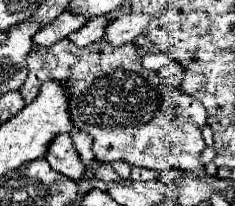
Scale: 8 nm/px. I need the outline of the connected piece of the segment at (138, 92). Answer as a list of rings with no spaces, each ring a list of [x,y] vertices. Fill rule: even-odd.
[[[68,37],[58,41],[52,47],[46,49],[32,49],[30,55],[26,57],[26,69],[28,77],[26,83],[20,87],[20,93],[26,103],[32,103],[40,91],[40,85],[44,81],[58,81],[68,89],[68,111],[70,111],[70,121],[76,131],[86,131],[90,133],[92,141],[92,153],[98,161],[126,161],[130,165],[138,167],[148,167],[154,171],[166,171],[170,167],[182,169],[182,171],[192,171],[198,177],[206,177],[204,165],[200,161],[200,153],[204,151],[204,139],[202,139],[202,125],[206,123],[206,109],[196,101],[194,97],[182,97],[182,93],[166,85],[164,91],[164,81],[156,71],[148,71],[142,67],[138,47],[134,43],[126,43],[120,47],[108,45],[106,39],[98,39],[86,47],[74,45]]]

